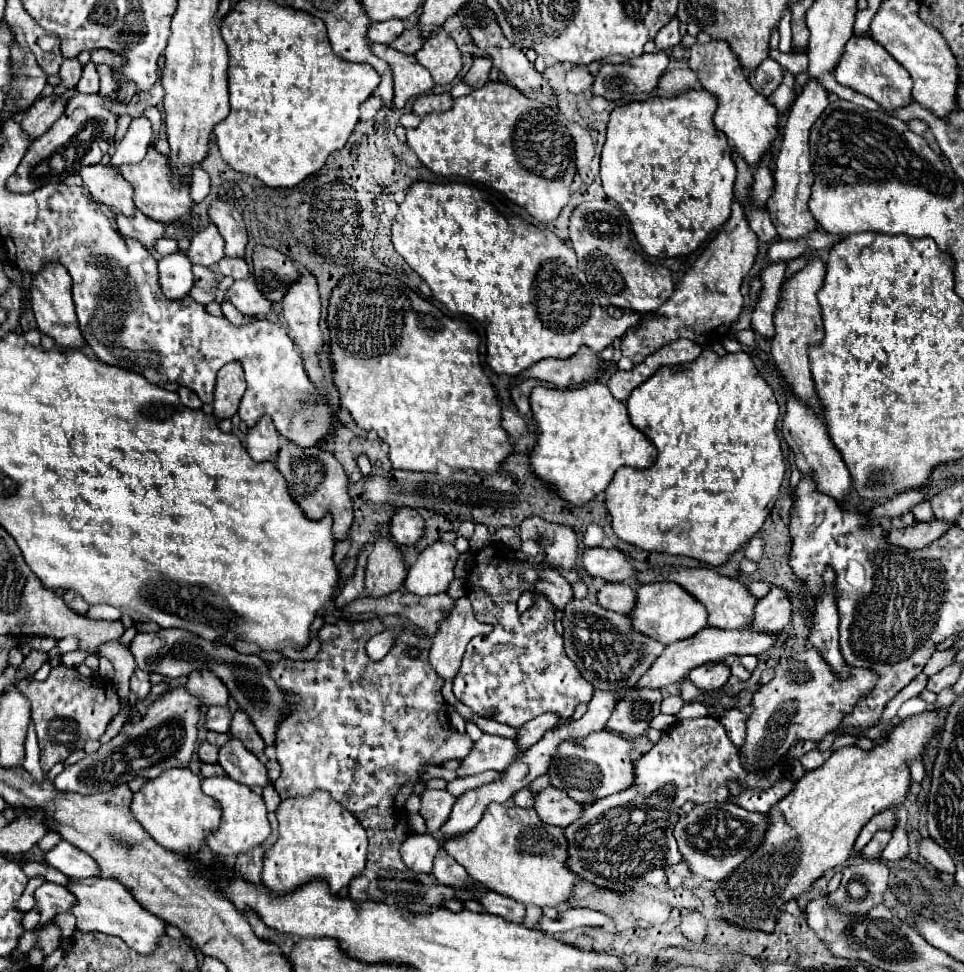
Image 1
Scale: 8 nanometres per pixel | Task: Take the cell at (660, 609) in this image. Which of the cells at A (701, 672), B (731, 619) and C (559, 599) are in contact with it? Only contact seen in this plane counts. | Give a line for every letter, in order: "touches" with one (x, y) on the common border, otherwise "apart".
A: apart
B: touches (682, 589)
C: apart

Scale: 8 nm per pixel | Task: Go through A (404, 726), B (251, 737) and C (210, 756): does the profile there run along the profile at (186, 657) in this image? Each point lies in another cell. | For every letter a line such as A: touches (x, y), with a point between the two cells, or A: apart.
A: touches (276, 685)
B: touches (254, 725)
C: apart

